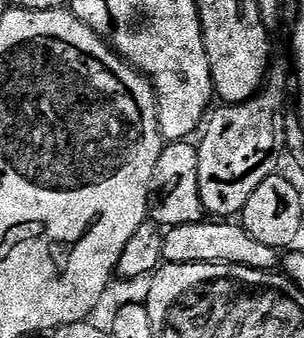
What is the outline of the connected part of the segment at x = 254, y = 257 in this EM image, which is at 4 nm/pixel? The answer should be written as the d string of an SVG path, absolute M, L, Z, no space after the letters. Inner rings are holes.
M205 220L171 227L164 234L163 261L168 264L234 264L255 270L275 271L282 262L277 247L254 240L254 236L244 231L243 225L236 223L235 226L234 223L232 220Z

